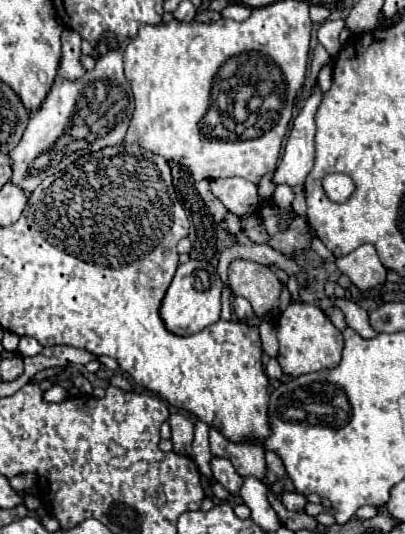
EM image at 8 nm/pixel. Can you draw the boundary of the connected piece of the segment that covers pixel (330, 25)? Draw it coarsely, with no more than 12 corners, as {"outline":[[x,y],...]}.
{"outline":[[343,21],[321,23],[319,43],[337,57]]}

